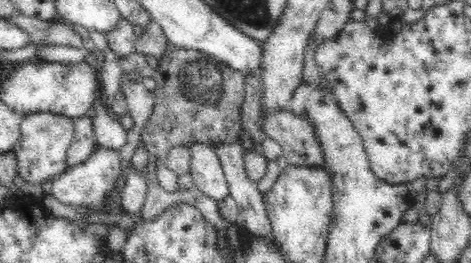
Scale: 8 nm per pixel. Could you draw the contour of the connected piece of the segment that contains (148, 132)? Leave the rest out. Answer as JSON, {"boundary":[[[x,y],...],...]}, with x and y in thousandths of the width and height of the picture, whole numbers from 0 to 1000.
{"boundary":[[[357,167],[323,297],[331,308],[331,335],[323,346],[331,395],[325,403],[316,460],[308,468],[297,525],[318,589],[346,612],[355,582],[380,551],[435,544],[435,551],[448,555],[450,544],[507,536],[507,521],[516,506],[510,430],[522,350],[518,285],[510,270],[499,270],[482,243],[463,236],[456,221],[425,194]]]}

